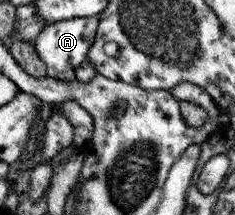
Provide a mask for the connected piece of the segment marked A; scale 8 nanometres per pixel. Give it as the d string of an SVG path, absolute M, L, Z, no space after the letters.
M99 16L77 17L70 20L56 21L46 26L34 40L35 51L45 62L47 76L59 78L65 82L73 81L75 69L84 59L87 59L89 49L95 42L99 28Z

